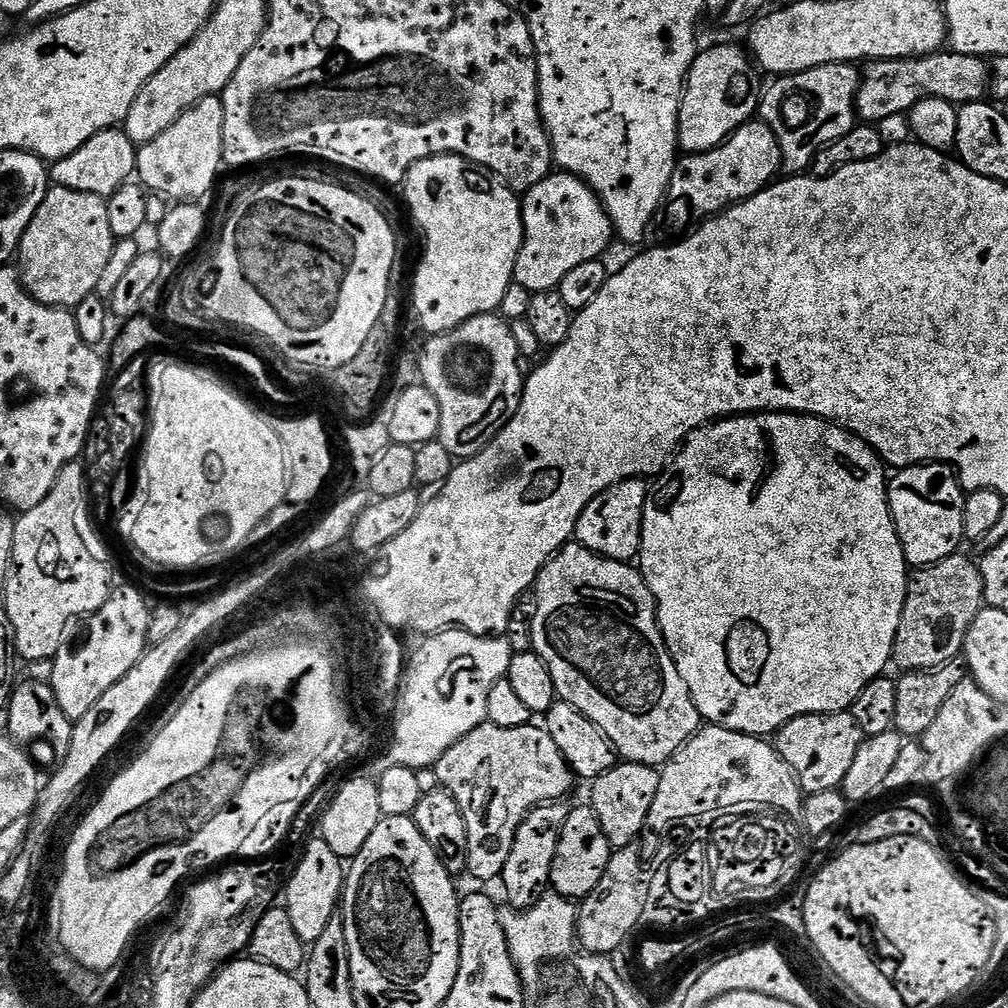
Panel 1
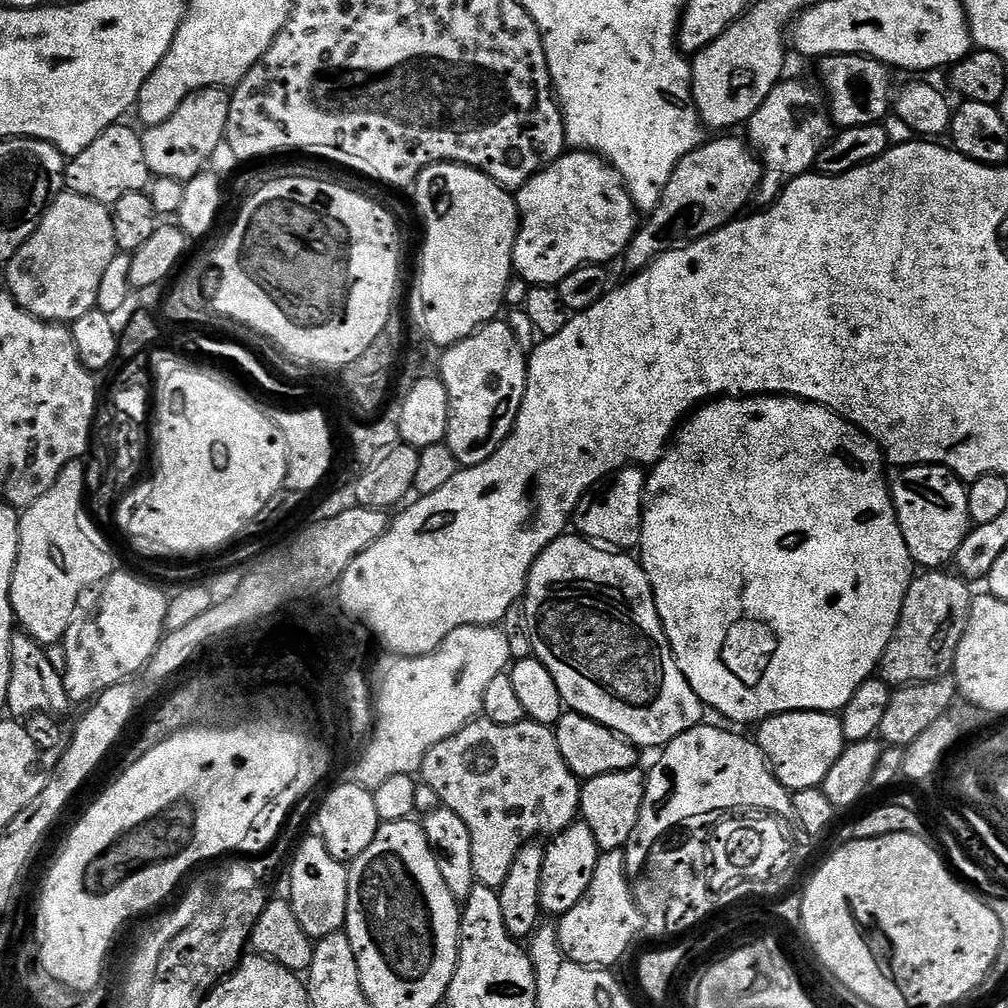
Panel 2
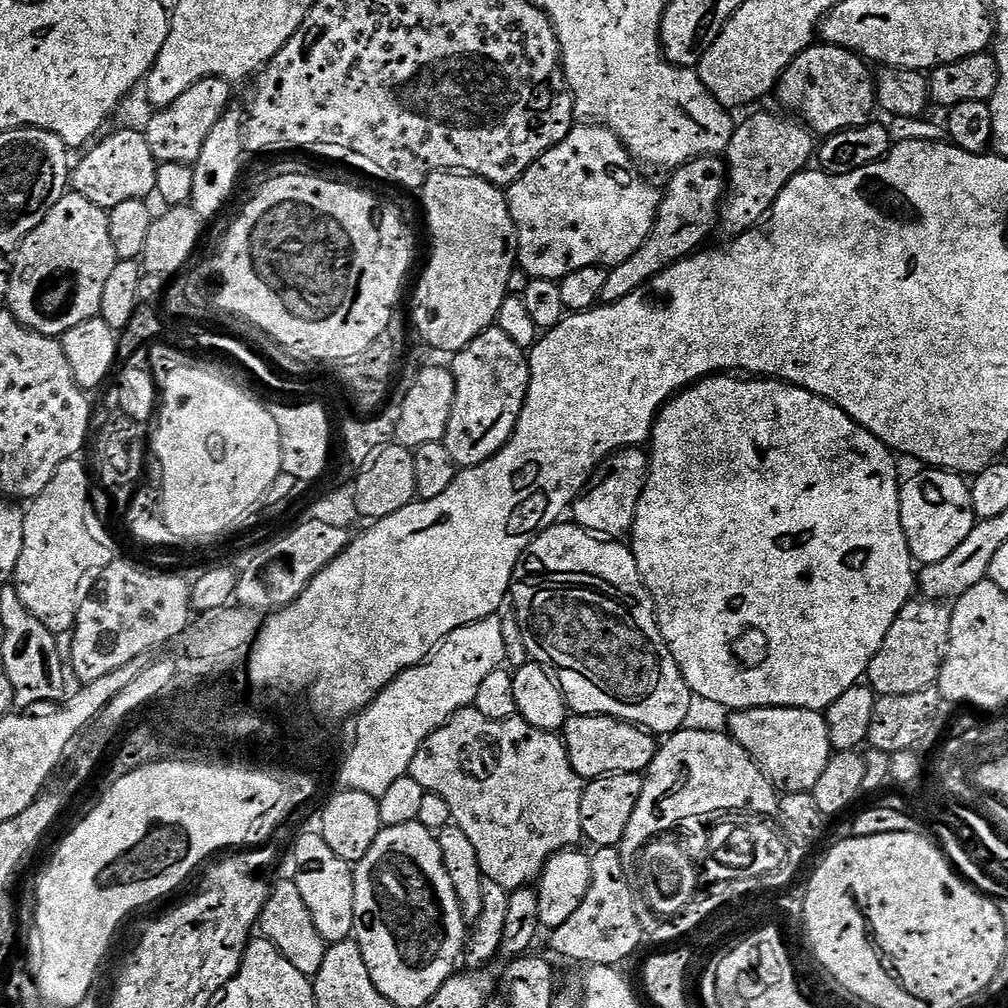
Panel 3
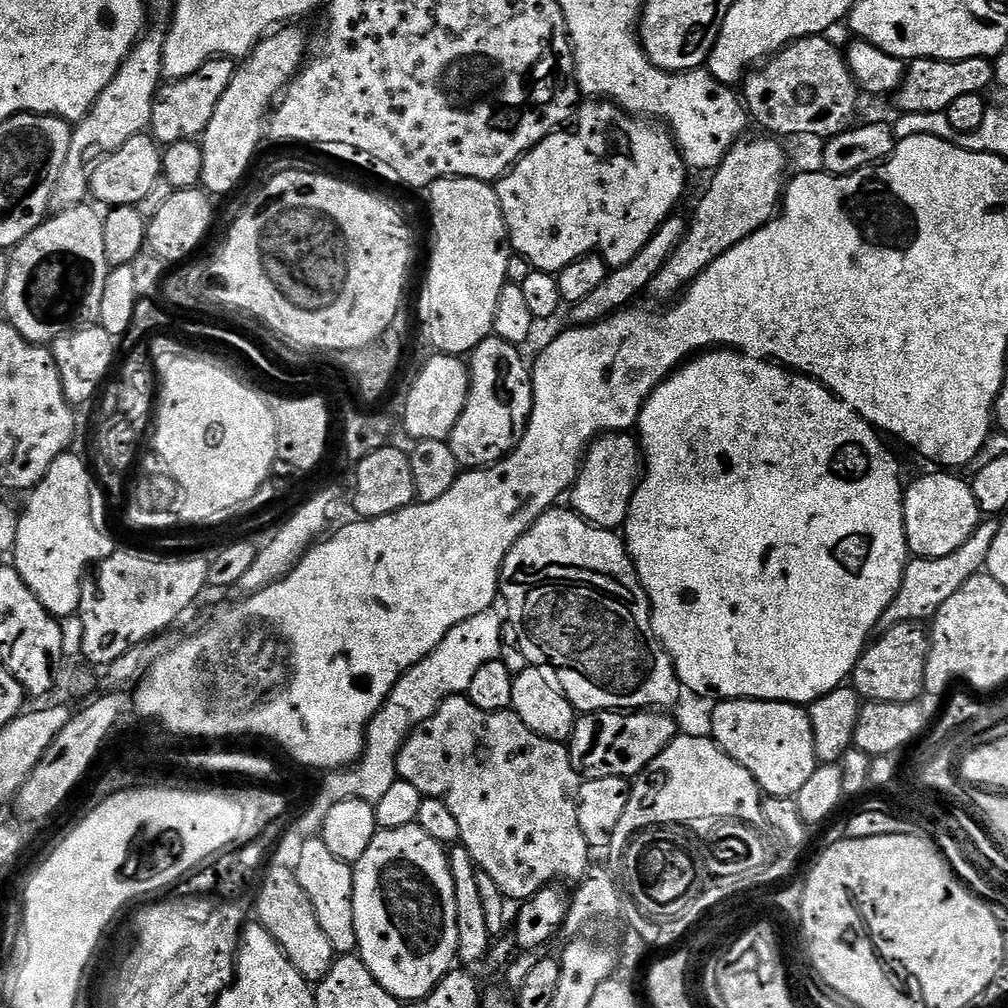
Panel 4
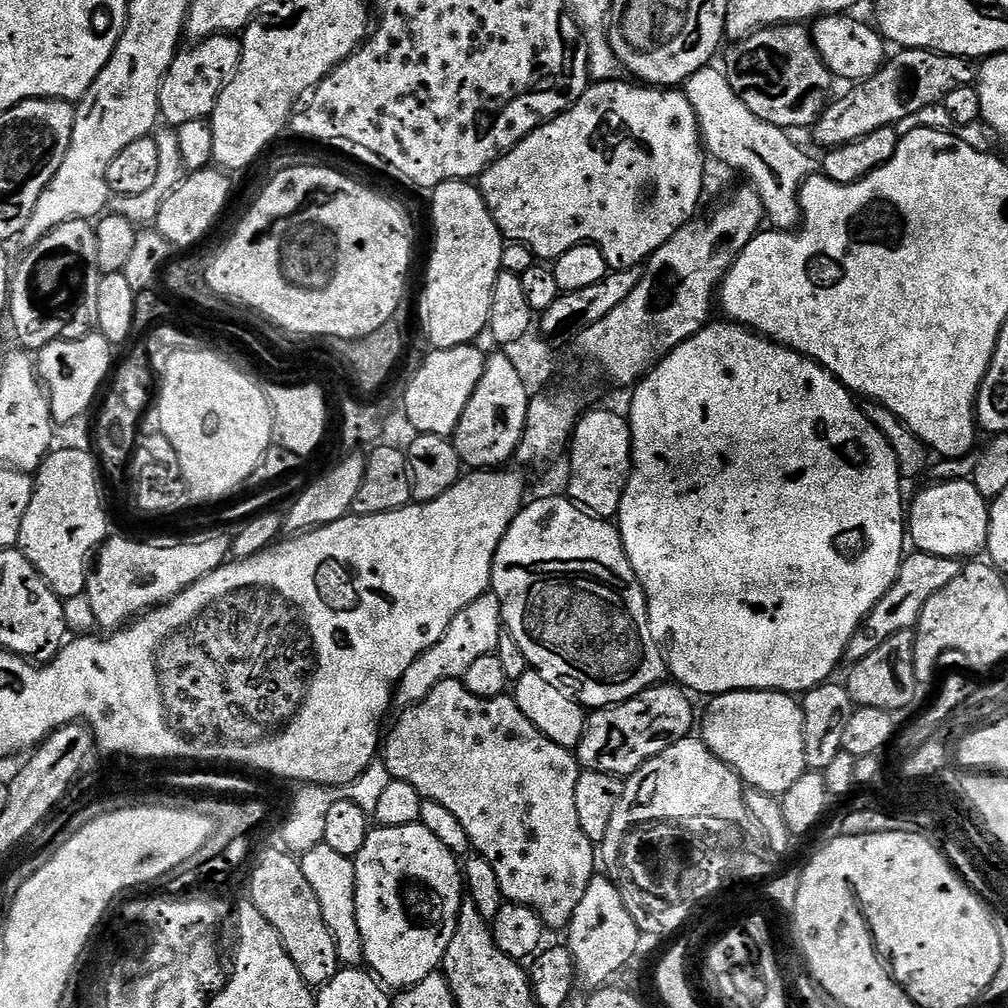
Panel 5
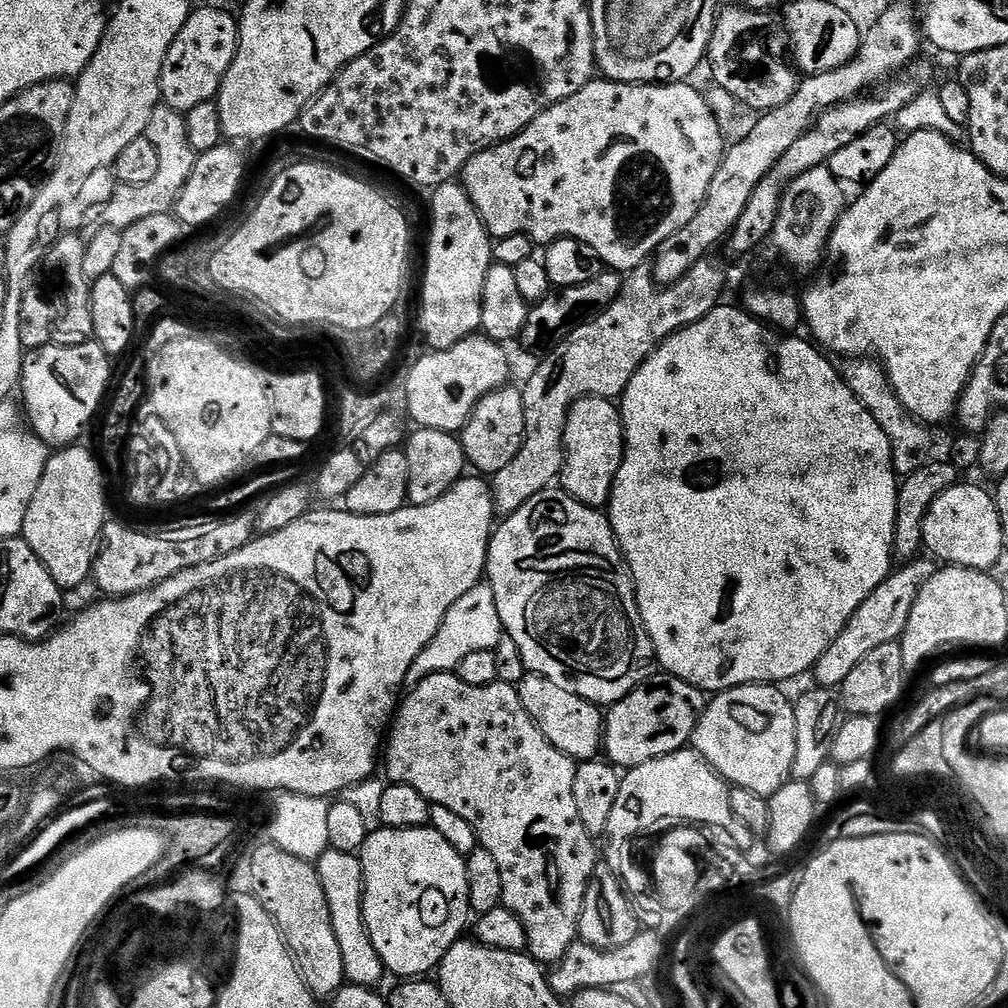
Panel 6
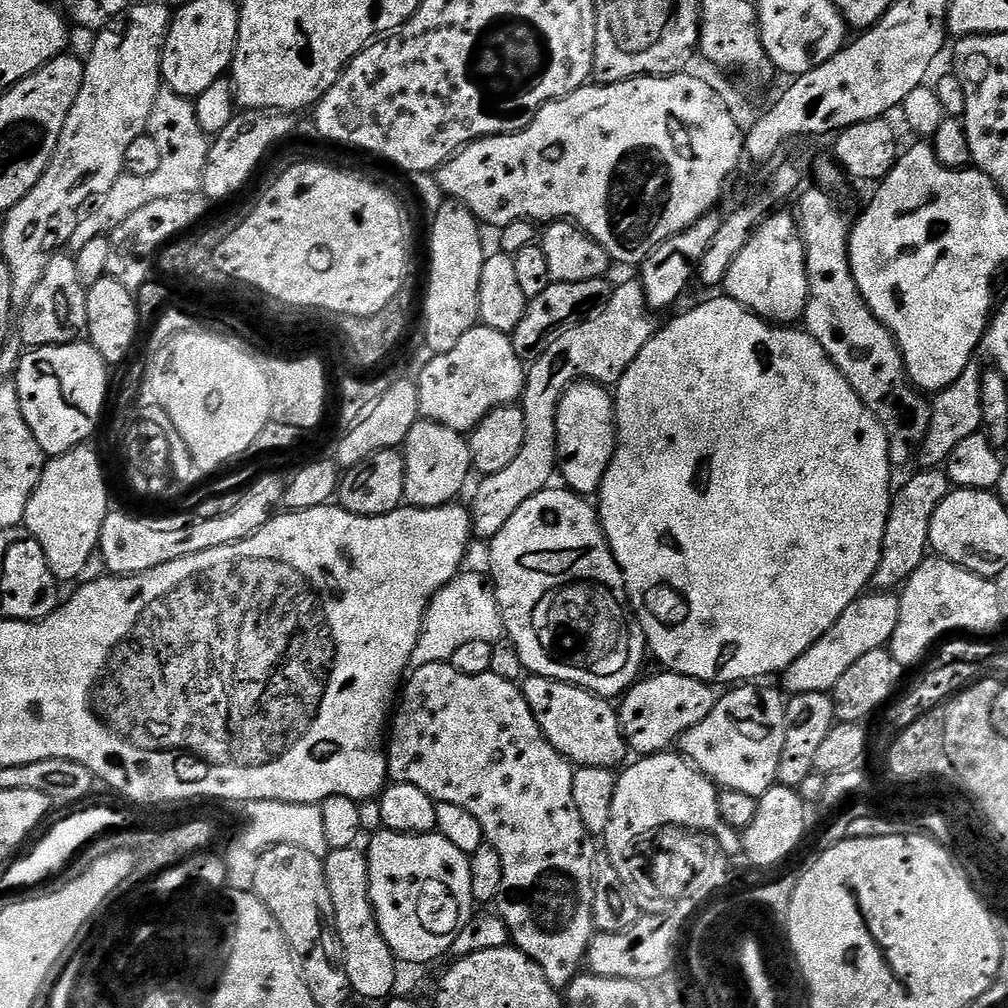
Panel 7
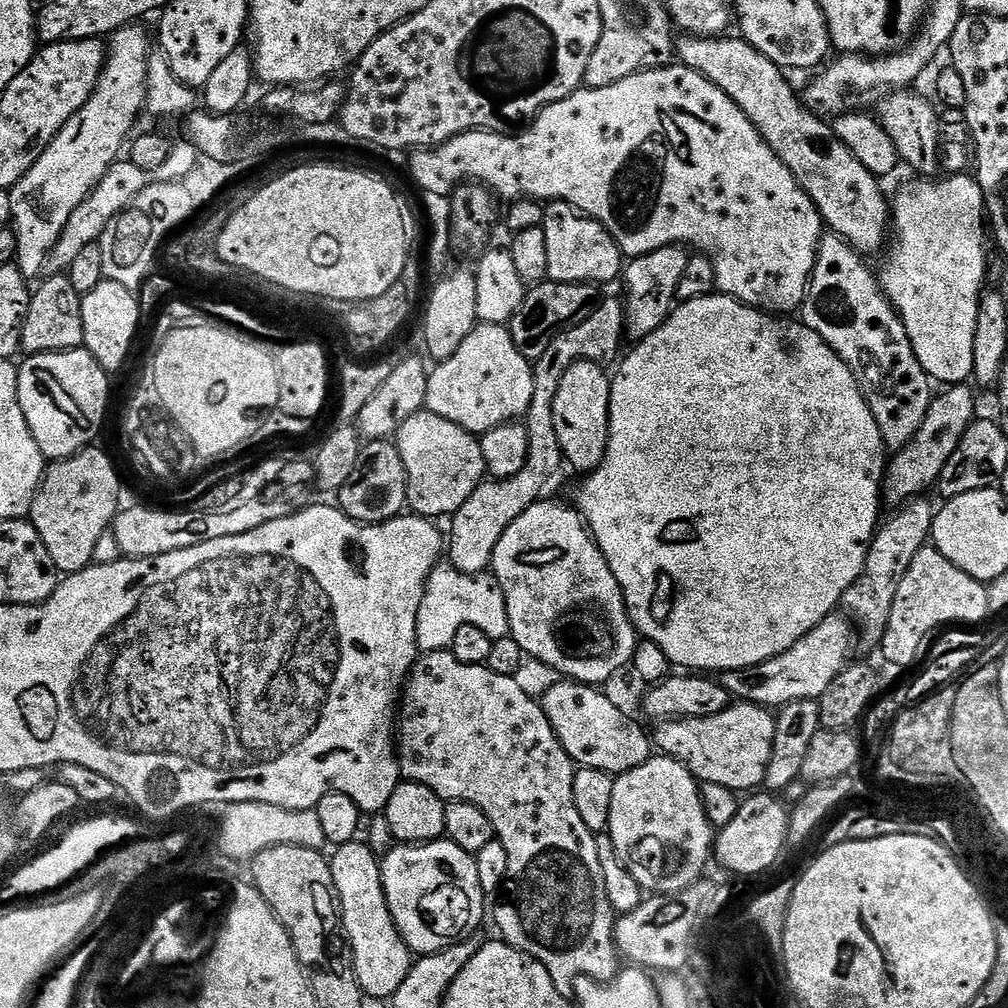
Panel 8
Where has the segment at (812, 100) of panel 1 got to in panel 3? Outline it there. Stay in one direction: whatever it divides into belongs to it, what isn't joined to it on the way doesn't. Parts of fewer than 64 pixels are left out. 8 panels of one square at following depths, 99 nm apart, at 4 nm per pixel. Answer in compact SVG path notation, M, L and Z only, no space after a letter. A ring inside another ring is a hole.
M756 112L753 116L746 117L741 124L739 121L733 127L732 136L728 139L726 191L718 217L719 231L724 231L725 237L741 236L744 232L749 232L751 228L755 228L757 224L761 223L772 211L778 194L782 194L782 190L788 185L790 178L794 178L800 172L805 171L817 151L817 141L814 139L812 129L807 124L791 115L776 112Z

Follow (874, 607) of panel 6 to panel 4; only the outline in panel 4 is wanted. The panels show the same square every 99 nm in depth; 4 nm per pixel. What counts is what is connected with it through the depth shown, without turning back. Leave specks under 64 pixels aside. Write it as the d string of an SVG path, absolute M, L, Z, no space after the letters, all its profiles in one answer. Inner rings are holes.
M988 518L976 527L974 534L970 534L962 546L958 546L958 550L954 550L954 554L946 554L946 558L909 559L908 565L904 567L898 594L882 614L879 627L893 628L907 620L924 622L935 616L946 598L951 598L957 590L962 590L962 586L966 586L966 582L984 568L990 554L990 545L994 542L994 534L998 534L998 523L995 519Z

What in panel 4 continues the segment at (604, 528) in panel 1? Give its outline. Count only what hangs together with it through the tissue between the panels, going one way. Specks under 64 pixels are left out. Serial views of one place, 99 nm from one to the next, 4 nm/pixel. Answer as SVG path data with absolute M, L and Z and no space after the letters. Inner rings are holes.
M605 432L588 445L584 459L571 489L571 511L598 528L616 530L624 523L630 502L642 479L642 453L635 435L628 432Z

